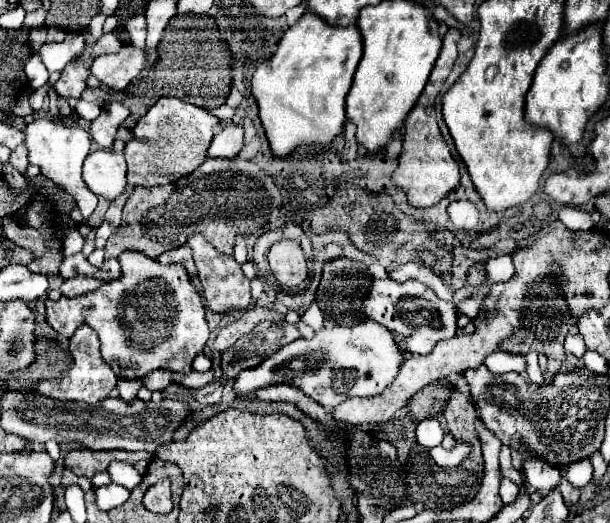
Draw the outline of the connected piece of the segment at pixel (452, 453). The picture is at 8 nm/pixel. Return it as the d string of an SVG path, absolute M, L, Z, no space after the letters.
M457 441L457 445L453 449L443 449L443 447L435 447L429 451L431 457L435 459L435 463L439 463L441 467L457 467L469 453L471 453L471 443L467 441Z

